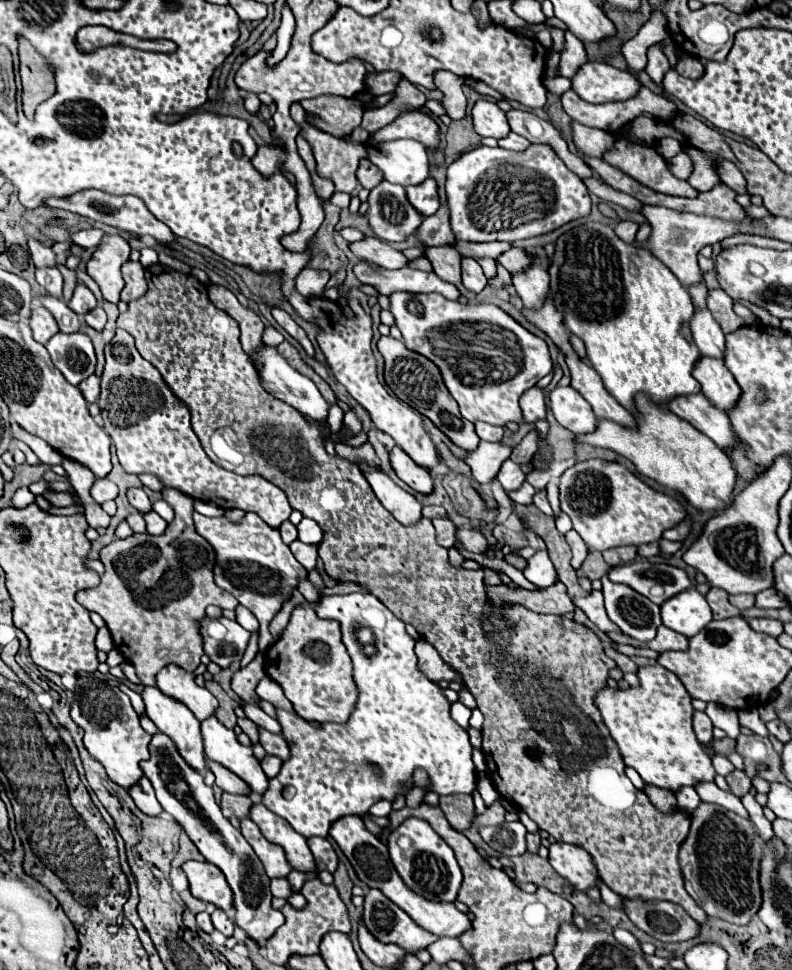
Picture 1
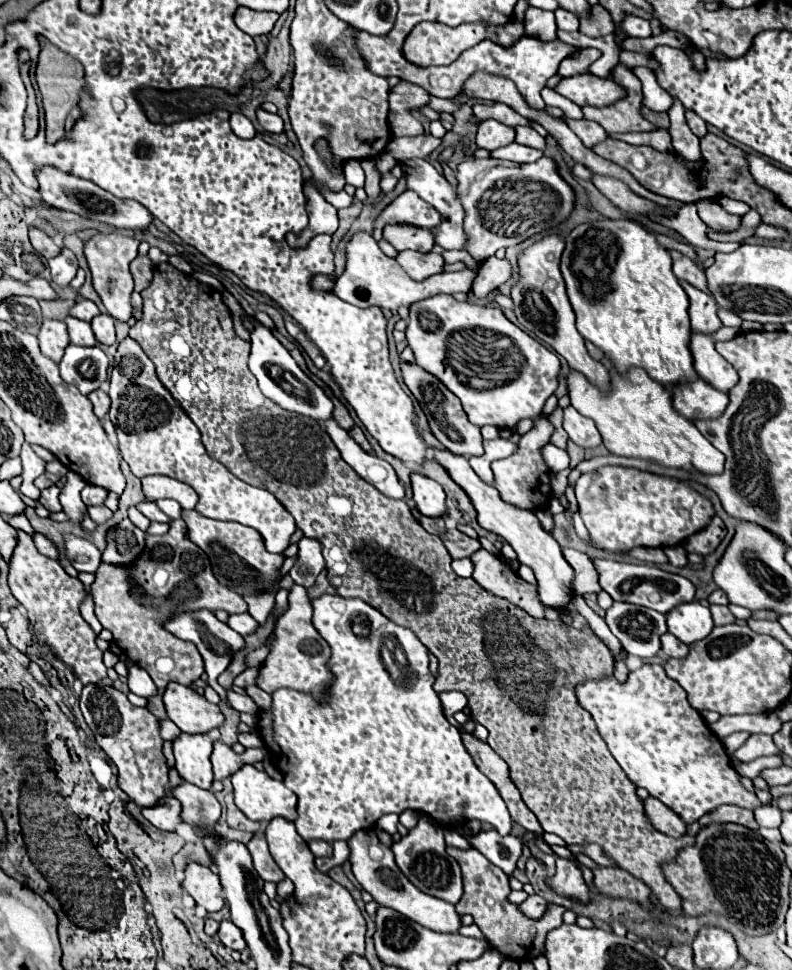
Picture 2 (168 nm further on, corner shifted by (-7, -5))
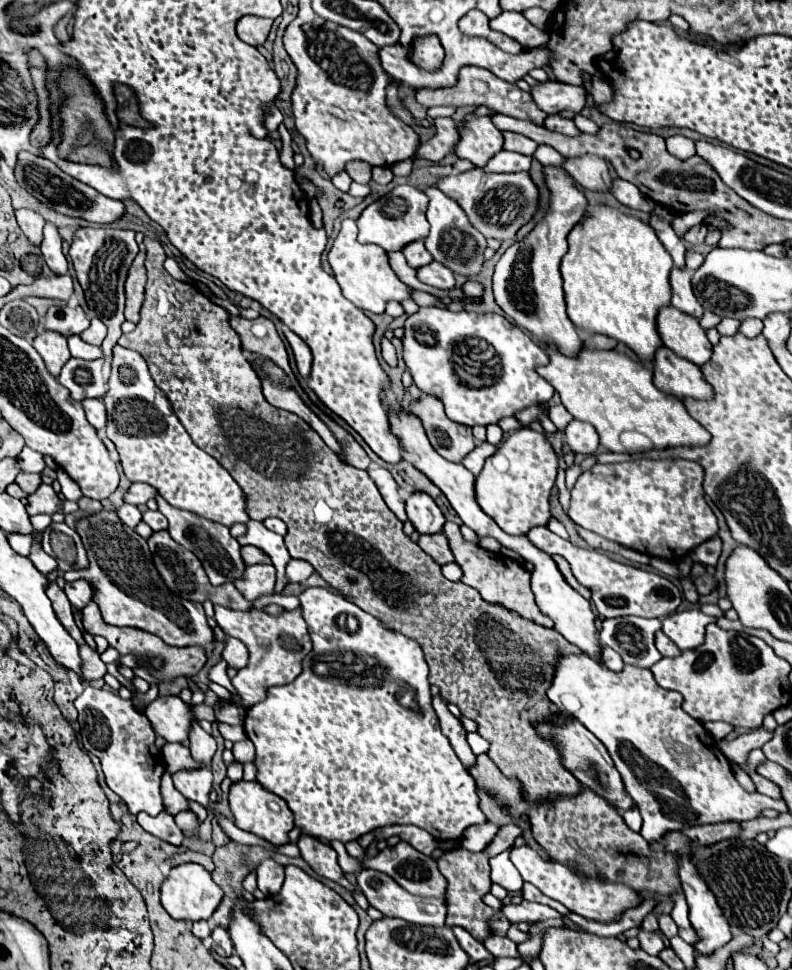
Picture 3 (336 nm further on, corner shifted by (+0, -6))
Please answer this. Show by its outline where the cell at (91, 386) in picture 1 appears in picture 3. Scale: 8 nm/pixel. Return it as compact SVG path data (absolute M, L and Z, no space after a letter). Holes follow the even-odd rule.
M87 398L83 400L83 408L87 414L87 420L91 422L91 426L95 426L97 430L105 426L107 418L105 418L105 404L99 398Z

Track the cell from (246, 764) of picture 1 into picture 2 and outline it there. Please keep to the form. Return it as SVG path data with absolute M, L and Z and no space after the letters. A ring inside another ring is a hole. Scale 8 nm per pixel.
M244 765L232 775L234 785L234 803L236 807L252 821L270 821L274 817L284 817L286 821L296 821L297 797L282 781L274 781L264 771L254 769L252 765Z

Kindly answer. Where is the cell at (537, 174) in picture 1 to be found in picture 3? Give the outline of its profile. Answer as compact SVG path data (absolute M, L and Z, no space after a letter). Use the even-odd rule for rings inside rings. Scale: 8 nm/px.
M473 168L463 174L445 176L437 182L437 188L453 198L467 214L469 222L489 240L513 240L521 226L525 226L539 210L539 188L531 180L529 172L515 174L489 174L483 168Z

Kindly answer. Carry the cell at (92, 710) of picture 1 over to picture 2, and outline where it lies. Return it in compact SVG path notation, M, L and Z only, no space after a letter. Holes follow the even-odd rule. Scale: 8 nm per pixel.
M86 685L80 695L80 709L94 731L96 743L118 767L118 787L138 805L154 807L164 797L168 785L168 767L162 753L164 739L160 737L160 721L142 707L134 707L128 697L114 687Z

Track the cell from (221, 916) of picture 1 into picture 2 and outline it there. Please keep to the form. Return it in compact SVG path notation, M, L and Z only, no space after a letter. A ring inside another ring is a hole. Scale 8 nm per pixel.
M222 921L220 923L218 939L222 941L222 945L226 945L234 951L244 951L246 949L246 943L242 941L242 931L238 927L234 927L232 921Z

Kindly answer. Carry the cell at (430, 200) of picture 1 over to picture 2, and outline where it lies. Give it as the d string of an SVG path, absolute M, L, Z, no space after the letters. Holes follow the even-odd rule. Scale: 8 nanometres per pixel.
M404 191L398 195L374 221L374 239L382 239L382 231L386 225L412 225L422 229L432 229L440 223L438 211L432 209L426 201L418 197L414 191Z

